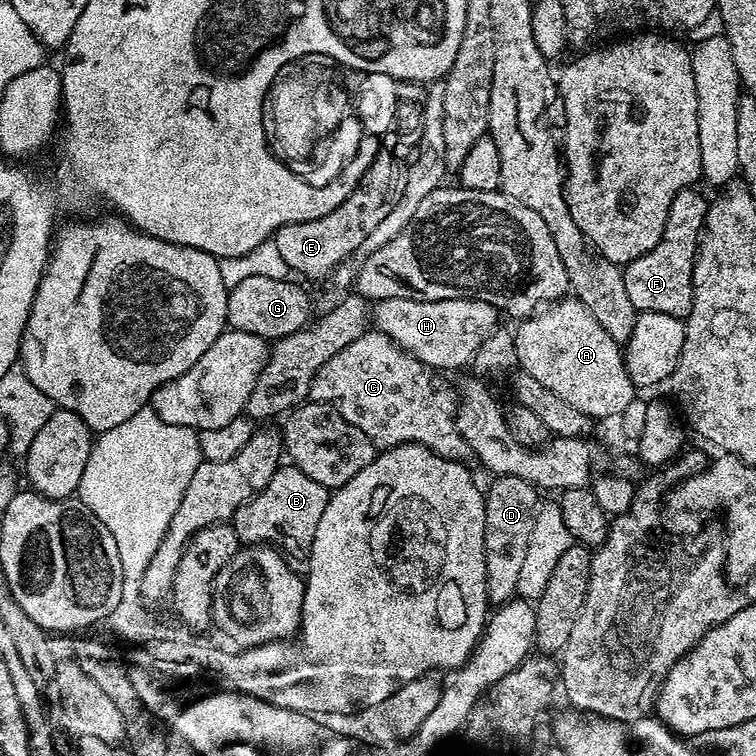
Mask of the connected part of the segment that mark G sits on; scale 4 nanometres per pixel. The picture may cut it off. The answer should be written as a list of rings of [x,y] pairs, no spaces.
[[[250,277],[228,289],[227,327],[234,332],[244,332],[275,342],[286,334],[307,328],[312,316],[312,300],[304,288],[291,284],[291,279]]]

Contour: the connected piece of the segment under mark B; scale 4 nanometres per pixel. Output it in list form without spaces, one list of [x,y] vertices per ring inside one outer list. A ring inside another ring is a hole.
[[[282,466],[266,482],[258,494],[254,494],[245,504],[238,506],[230,521],[238,534],[241,545],[267,544],[279,548],[289,561],[307,561],[314,546],[314,534],[318,534],[318,522],[328,505],[329,489],[323,488],[314,478],[306,478],[302,470],[295,466]]]

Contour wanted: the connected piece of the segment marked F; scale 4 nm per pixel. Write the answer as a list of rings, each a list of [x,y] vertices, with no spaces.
[[[693,186],[674,194],[670,214],[666,214],[666,230],[662,230],[658,246],[642,254],[642,258],[634,258],[634,262],[623,265],[626,294],[630,302],[634,302],[637,313],[657,312],[684,318],[692,309],[692,271],[710,203],[709,197],[704,197],[698,189]]]

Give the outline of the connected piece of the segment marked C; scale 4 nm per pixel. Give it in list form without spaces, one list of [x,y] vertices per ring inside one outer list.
[[[369,330],[338,350],[318,374],[308,391],[318,404],[331,404],[350,426],[358,426],[377,450],[399,444],[421,444],[448,460],[467,461],[468,443],[456,425],[457,389],[435,380],[433,369],[400,348],[385,332]]]

